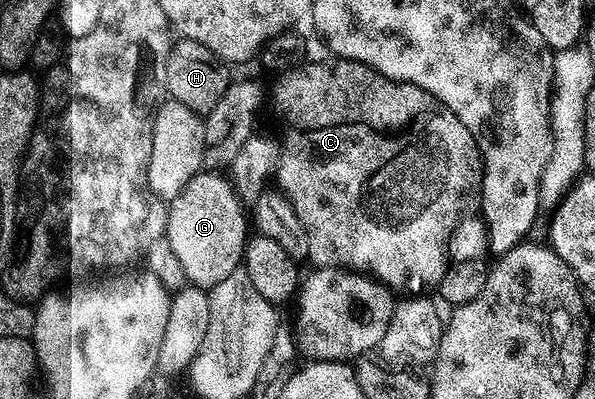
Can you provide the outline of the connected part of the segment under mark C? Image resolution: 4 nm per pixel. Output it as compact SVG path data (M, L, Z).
M336 58L332 62L320 62L317 66L308 66L305 70L292 68L283 75L276 94L284 101L288 112L288 131L282 137L280 160L274 171L275 181L279 189L288 197L294 212L298 212L298 220L302 220L302 228L306 228L308 241L307 261L316 268L343 268L363 272L378 282L384 283L389 290L404 296L420 296L433 288L439 287L444 267L450 259L446 253L448 241L458 228L461 218L469 213L468 205L477 201L480 185L484 179L484 161L480 159L480 150L472 141L469 132L433 94L418 88L409 82L396 82L371 70L361 62L349 62L347 58Z

